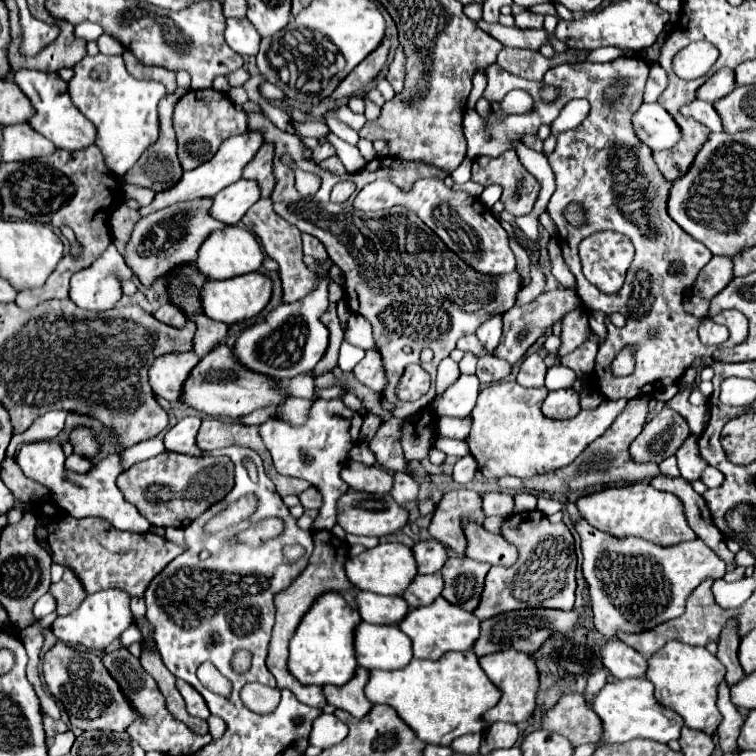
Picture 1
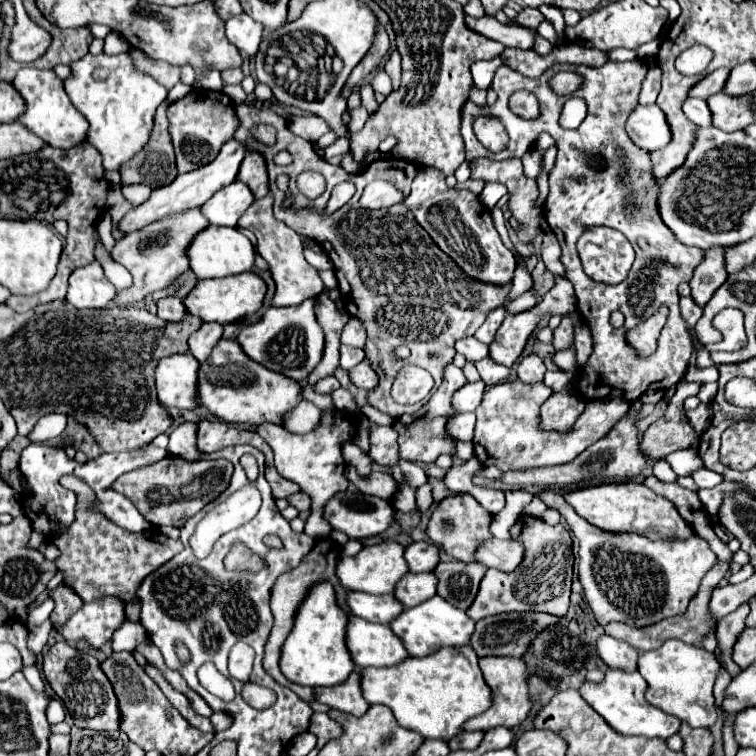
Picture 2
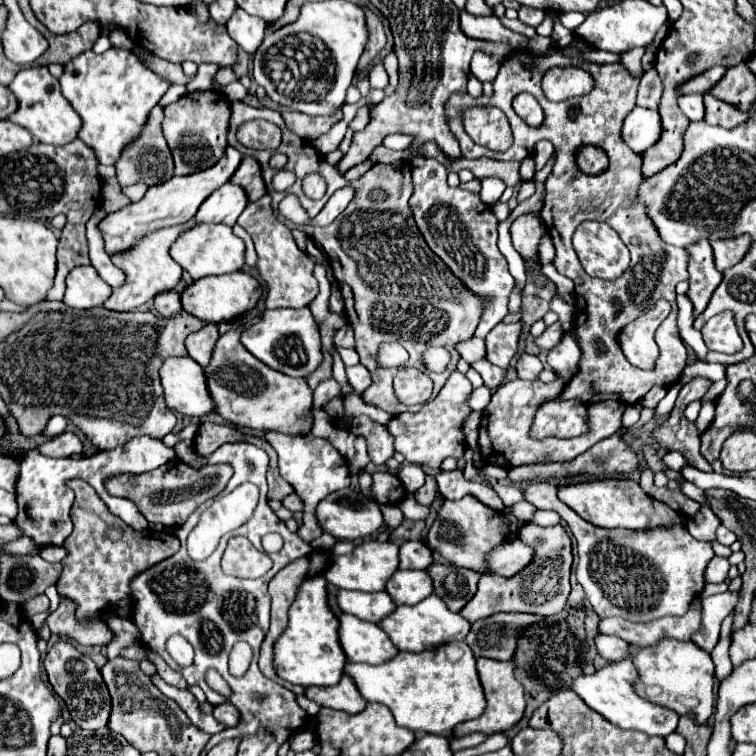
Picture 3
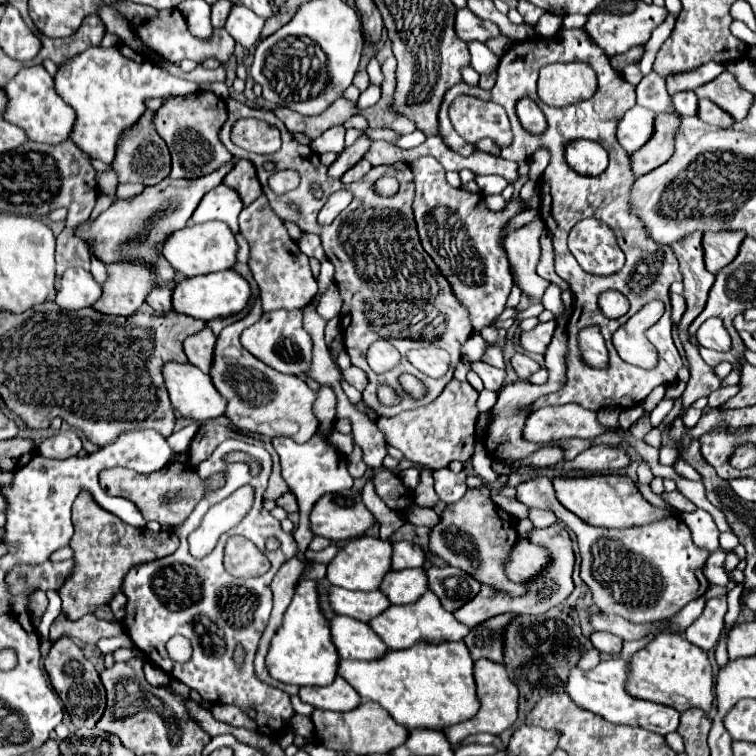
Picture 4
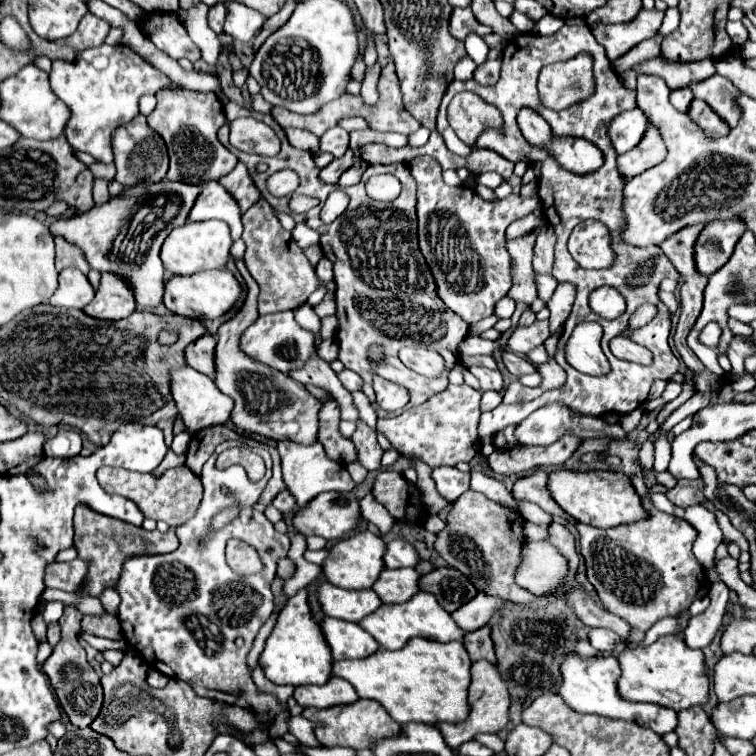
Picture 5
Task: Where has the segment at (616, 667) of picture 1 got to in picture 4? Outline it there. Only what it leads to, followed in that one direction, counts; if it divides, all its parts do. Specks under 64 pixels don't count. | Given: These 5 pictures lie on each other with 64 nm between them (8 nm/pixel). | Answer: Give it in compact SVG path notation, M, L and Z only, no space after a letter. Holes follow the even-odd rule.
M594 632L590 638L592 638L594 648L596 648L600 654L610 654L610 656L620 654L622 644L624 644L622 638L614 636L614 634L604 634L604 632Z

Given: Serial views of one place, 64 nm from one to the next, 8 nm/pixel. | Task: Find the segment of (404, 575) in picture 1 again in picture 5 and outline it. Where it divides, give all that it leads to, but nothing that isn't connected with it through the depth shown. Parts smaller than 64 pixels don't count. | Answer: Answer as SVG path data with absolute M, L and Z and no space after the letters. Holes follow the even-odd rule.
M368 530L354 532L330 548L328 558L324 560L324 576L330 584L346 590L370 590L378 580L380 572L384 570L384 560L382 560L384 552L386 552L386 544L382 542L380 536Z

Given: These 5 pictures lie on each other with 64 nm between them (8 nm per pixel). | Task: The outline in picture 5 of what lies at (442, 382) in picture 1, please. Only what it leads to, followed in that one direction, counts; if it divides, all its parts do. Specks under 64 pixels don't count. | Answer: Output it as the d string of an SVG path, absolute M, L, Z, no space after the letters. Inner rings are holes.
M468 384L454 386L436 394L432 400L418 408L406 410L394 418L378 420L376 428L384 434L392 446L406 458L420 458L430 468L454 466L458 462L470 462L480 452L478 440L478 418L480 418L480 392Z

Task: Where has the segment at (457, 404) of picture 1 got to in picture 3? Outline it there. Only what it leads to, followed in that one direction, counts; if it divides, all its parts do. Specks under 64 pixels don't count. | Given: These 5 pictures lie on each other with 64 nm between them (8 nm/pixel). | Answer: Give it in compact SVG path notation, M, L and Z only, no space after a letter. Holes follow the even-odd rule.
M486 386L474 388L470 394L472 394L472 396L468 398L468 406L470 406L472 410L482 410L482 408L485 408L492 396L491 390L488 390Z

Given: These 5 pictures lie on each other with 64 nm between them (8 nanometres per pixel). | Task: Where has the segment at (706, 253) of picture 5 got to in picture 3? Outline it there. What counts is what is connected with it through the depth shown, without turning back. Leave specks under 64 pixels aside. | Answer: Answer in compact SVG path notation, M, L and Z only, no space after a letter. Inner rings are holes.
M740 236L734 240L724 240L724 242L712 242L714 254L716 254L716 268L720 272L736 266L740 262L740 258L744 258L752 246L752 238L748 236Z

